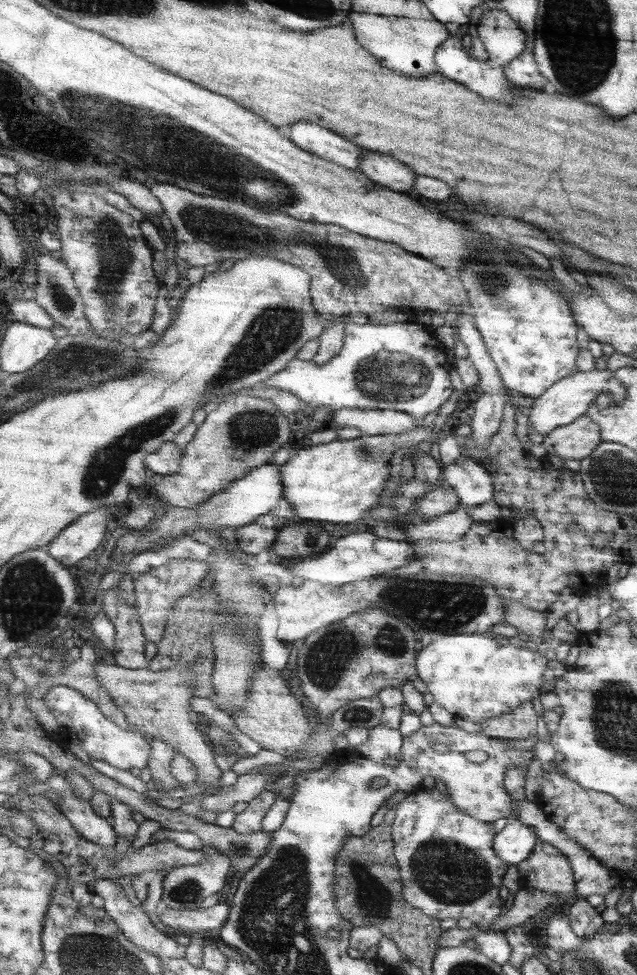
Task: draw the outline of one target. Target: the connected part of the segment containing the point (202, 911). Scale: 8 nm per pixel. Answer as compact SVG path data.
M217 903L207 908L195 908L195 910L179 910L167 907L161 913L161 922L167 927L170 935L186 933L194 936L201 930L216 931L222 929L229 919L231 904Z

